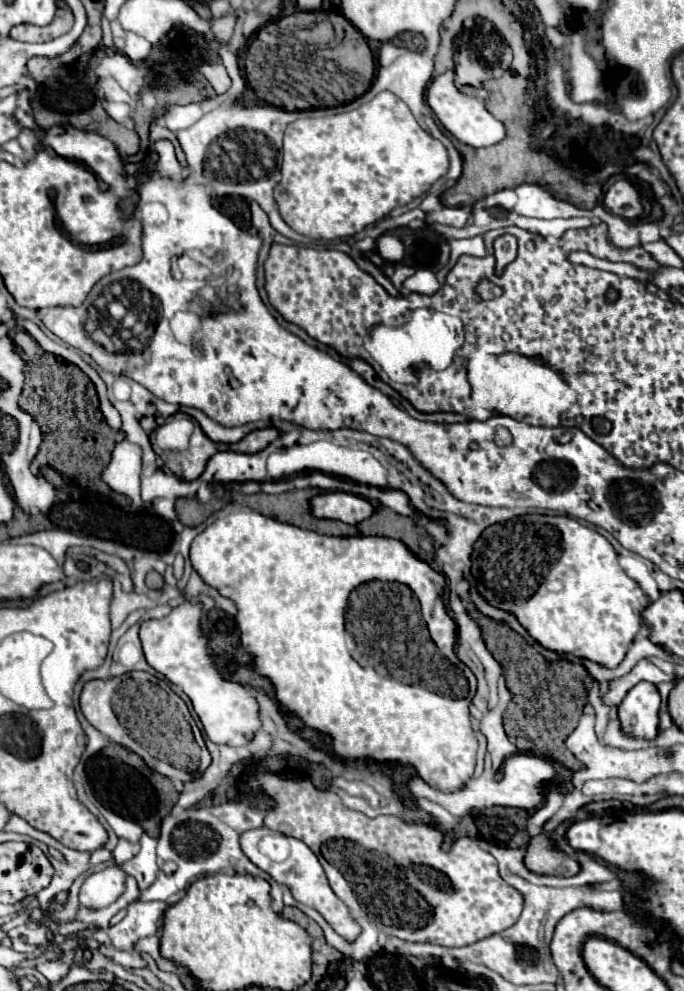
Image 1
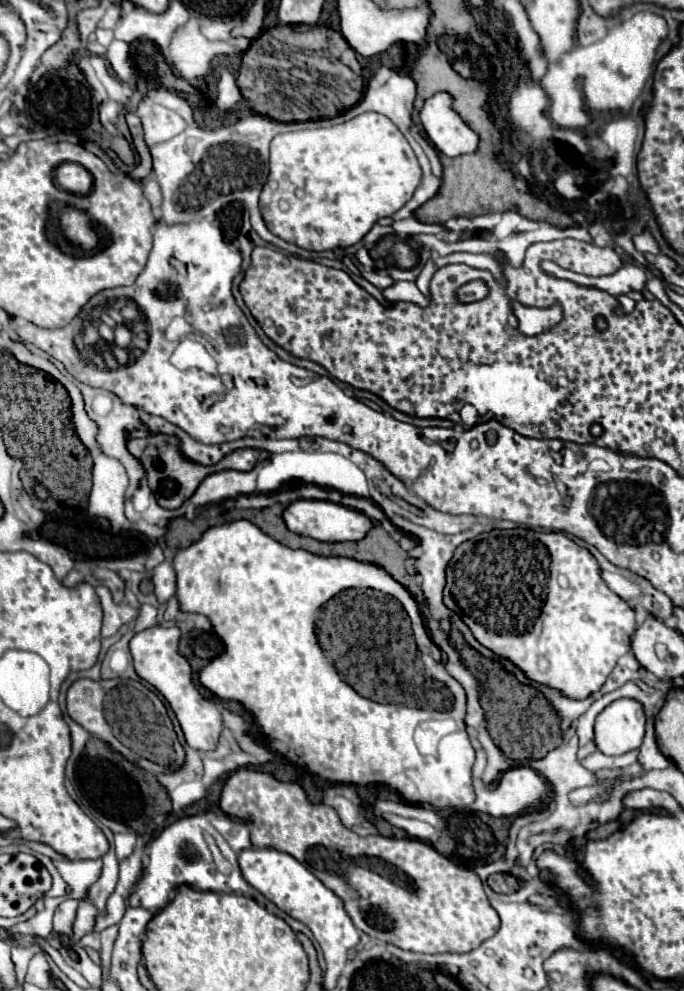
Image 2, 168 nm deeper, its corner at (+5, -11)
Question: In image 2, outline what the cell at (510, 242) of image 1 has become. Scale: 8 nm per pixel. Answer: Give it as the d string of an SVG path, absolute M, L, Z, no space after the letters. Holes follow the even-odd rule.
M475 280L475 282L467 282L465 286L461 286L457 290L457 300L461 304L469 304L469 302L479 302L487 296L487 286L481 282L481 280Z

